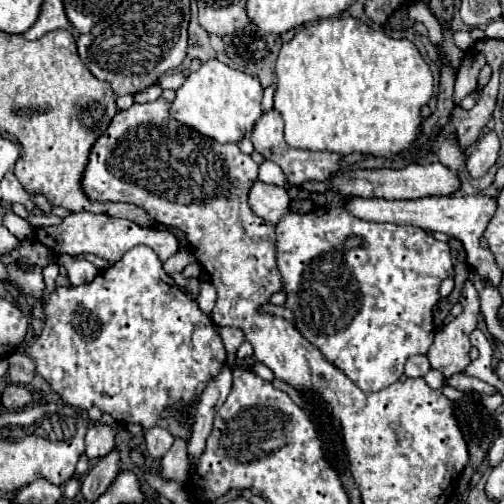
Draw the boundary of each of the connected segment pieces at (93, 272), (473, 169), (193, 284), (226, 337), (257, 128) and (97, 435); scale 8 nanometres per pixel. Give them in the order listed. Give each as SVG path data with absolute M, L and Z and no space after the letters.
M61 254L57 258L57 264L59 266L65 266L67 268L67 276L69 276L69 282L73 286L81 286L81 284L89 284L95 276L97 276L97 266L87 262L87 260L73 260L69 254Z
M495 132L485 134L477 146L473 148L473 152L467 158L467 172L473 178L481 178L485 176L485 172L495 164L497 160L497 152L499 152L499 138Z
M179 272L173 274L171 278L175 280L175 284L177 284L179 288L183 288L183 290L189 294L189 298L197 300L197 294L199 294L199 280L185 280Z
M225 326L225 328L219 328L221 332L221 338L223 338L223 344L227 348L227 364L231 368L235 368L235 362L237 362L237 348L241 346L241 342L245 340L245 334L241 328L231 328L231 326Z
M269 110L257 120L257 124L251 130L251 142L253 142L255 150L259 154L263 154L265 160L273 160L275 164L281 166L287 180L295 186L301 186L305 180L325 180L325 176L329 176L331 172L337 170L339 156L333 152L311 152L311 150L291 148L283 138L283 118L277 110Z
M101 422L95 424L95 426L91 426L89 432L87 432L87 436L85 436L85 444L87 444L85 454L87 454L87 458L95 460L95 458L103 456L105 452L109 452L113 448L113 436L119 430L123 430L123 426L109 428L107 424L101 424Z

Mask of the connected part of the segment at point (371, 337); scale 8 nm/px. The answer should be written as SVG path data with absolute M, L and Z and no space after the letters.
M315 208L313 212L307 214L287 214L281 218L277 224L277 266L283 278L283 290L287 294L285 308L289 308L295 314L295 328L305 336L315 348L321 350L321 354L335 366L339 368L349 380L353 380L361 390L365 392L379 392L399 380L403 376L403 366L409 356L415 354L427 354L431 342L433 342L433 306L439 302L439 284L453 276L453 262L451 262L451 252L447 242L435 240L431 234L417 226L399 226L399 224L379 224L379 222L367 222L367 220L357 220L355 216L349 216L343 208Z

